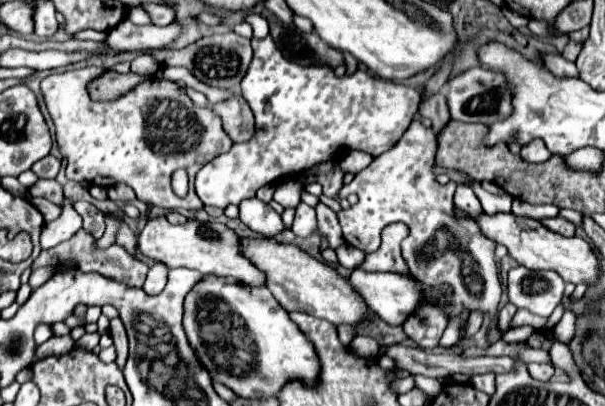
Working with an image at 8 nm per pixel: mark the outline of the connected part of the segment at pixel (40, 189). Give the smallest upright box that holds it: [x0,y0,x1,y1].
[27,178,63,204]

